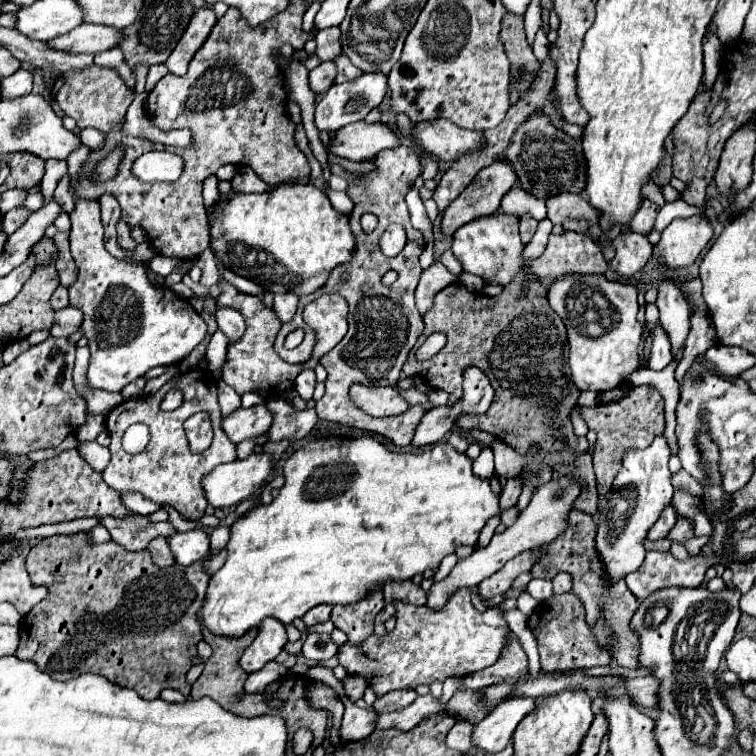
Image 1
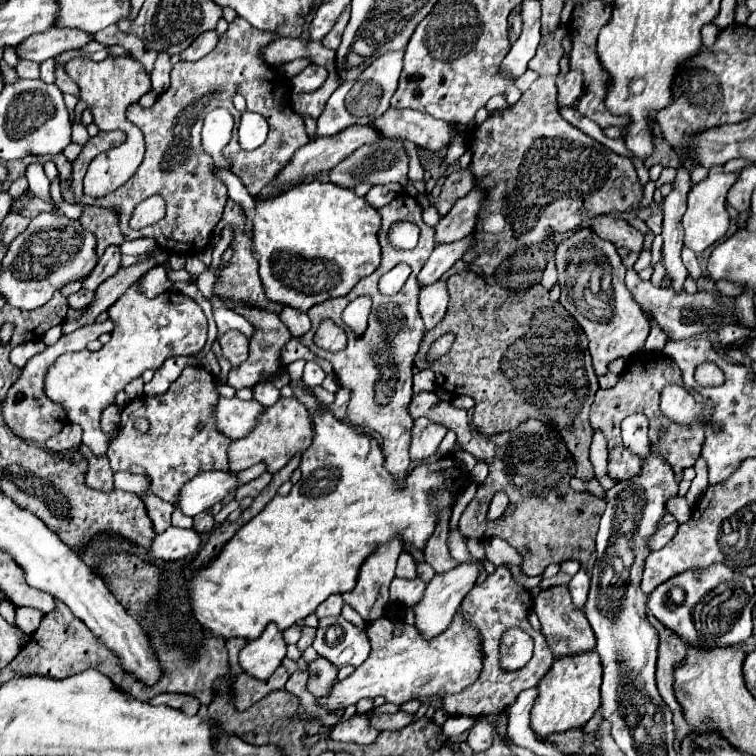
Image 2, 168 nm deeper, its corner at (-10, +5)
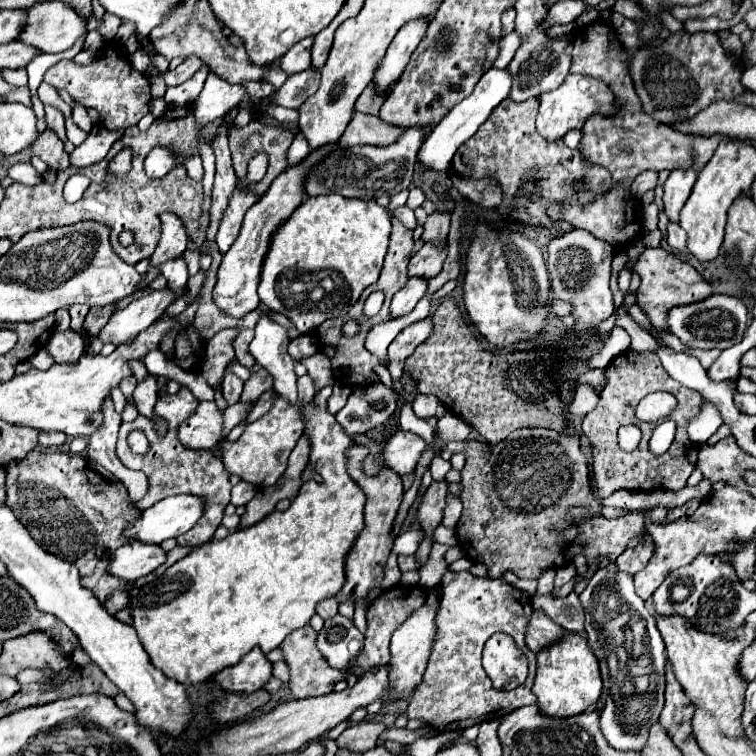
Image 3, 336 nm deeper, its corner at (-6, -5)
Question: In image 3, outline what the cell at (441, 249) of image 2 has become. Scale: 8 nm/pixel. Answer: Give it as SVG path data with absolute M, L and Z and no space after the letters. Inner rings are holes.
M410 278L408 284L398 290L392 298L392 304L390 304L390 314L392 318L400 318L404 314L410 314L416 306L416 302L426 294L428 290L428 280L426 278Z

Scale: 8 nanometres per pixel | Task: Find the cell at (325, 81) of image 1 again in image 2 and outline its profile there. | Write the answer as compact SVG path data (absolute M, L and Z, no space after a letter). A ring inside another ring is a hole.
M308 64L298 76L294 76L292 80L292 92L302 94L302 92L314 92L318 90L324 80L328 78L328 70L316 64Z

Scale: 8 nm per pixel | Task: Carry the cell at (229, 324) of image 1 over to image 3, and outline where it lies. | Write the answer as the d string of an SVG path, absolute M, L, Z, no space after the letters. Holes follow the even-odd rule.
M228 368L224 374L224 380L222 380L222 392L224 392L224 398L228 400L228 404L238 402L240 394L242 394L242 386L244 386L244 382Z

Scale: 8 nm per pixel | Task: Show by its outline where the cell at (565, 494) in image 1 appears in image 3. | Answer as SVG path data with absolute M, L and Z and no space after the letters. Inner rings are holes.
M432 590L426 594L426 602L422 608L418 608L392 636L392 644L390 644L390 664L392 664L392 672L390 672L390 682L396 690L394 698L408 698L412 694L412 690L420 684L422 674L428 666L428 658L430 658L430 650L436 638L436 612L438 612L438 604L432 604Z

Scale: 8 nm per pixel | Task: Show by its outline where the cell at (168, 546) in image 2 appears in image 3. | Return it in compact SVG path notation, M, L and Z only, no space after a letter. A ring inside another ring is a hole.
M132 542L116 550L108 572L122 580L138 580L164 564L166 556L168 552L162 546L146 546L146 542Z

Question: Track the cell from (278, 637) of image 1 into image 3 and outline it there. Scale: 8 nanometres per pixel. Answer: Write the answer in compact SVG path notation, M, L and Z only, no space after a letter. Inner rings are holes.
M252 648L238 664L216 674L216 684L228 692L256 692L272 678L272 662L260 650Z

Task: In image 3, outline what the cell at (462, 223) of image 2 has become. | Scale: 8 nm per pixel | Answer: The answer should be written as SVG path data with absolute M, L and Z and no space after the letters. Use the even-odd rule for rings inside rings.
M426 242L412 258L408 266L408 276L422 276L422 278L434 278L448 256L448 244L446 250L438 250L438 246Z

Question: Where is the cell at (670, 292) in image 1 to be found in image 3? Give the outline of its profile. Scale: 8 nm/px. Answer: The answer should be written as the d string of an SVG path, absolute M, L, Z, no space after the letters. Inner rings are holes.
M672 170L668 180L664 182L664 214L670 222L680 220L680 210L686 204L686 198L692 192L692 186L696 182L694 170Z

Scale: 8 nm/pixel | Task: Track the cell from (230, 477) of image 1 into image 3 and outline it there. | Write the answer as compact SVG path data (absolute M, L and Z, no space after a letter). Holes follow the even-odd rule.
M176 494L156 502L142 512L142 518L124 534L140 542L160 544L168 538L178 538L188 532L204 510L204 498L192 494Z

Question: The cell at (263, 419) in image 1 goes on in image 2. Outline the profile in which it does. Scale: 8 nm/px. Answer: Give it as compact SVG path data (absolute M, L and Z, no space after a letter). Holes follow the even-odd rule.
M220 398L214 416L216 416L216 430L228 436L230 440L238 440L246 436L254 426L254 420L264 412L264 406L256 400L240 400L240 398Z

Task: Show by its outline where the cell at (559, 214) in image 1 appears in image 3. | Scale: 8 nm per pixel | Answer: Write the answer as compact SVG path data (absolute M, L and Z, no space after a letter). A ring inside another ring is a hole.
M646 248L638 256L638 260L632 264L632 268L642 278L642 284L638 288L638 304L648 314L648 318L652 320L652 324L658 330L666 330L666 312L672 306L698 302L712 294L710 284L690 264L680 262L674 254L670 254L662 248Z

